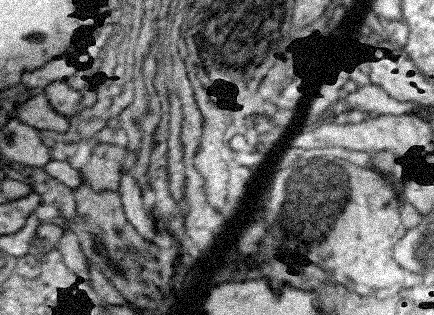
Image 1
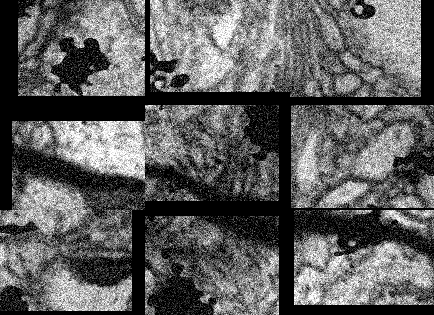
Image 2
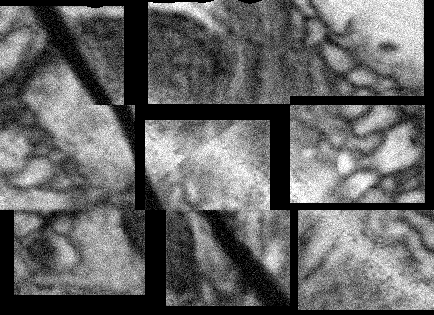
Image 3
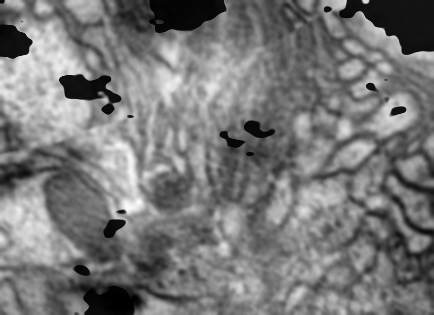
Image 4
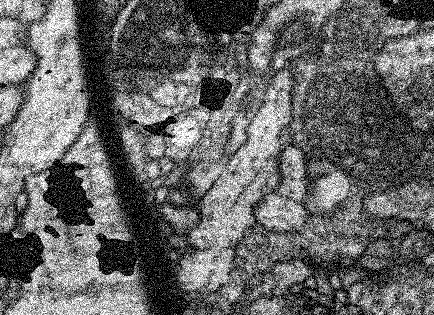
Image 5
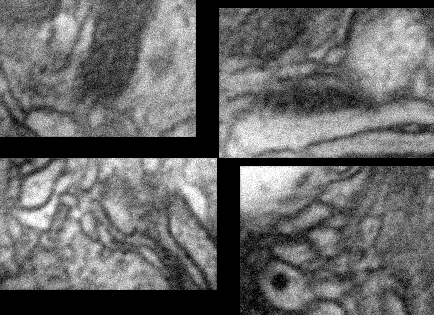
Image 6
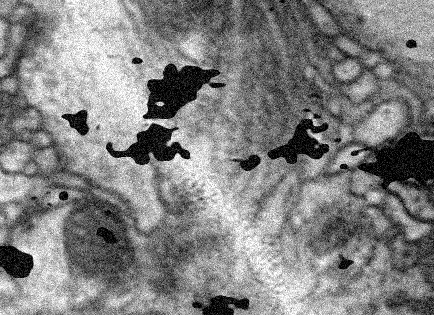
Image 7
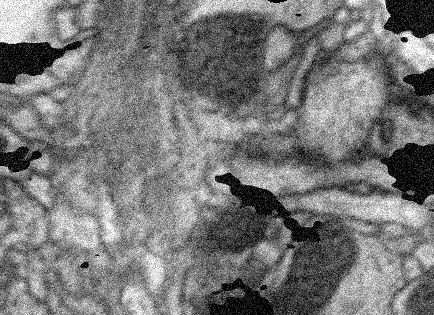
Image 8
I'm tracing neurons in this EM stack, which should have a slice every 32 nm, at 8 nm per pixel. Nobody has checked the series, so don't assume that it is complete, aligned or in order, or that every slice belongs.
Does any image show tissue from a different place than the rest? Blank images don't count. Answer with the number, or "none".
5

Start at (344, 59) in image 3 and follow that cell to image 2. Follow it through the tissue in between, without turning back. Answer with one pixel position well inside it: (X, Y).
(332, 36)

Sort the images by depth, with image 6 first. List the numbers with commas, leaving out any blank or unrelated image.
6, 8, 1, 3, 4, 7, 2

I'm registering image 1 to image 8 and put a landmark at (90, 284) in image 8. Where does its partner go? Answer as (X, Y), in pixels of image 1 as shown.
(137, 269)

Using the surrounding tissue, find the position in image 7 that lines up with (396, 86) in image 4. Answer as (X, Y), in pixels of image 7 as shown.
(391, 92)

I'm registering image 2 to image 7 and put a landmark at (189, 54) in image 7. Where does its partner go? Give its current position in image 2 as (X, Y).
(219, 43)

